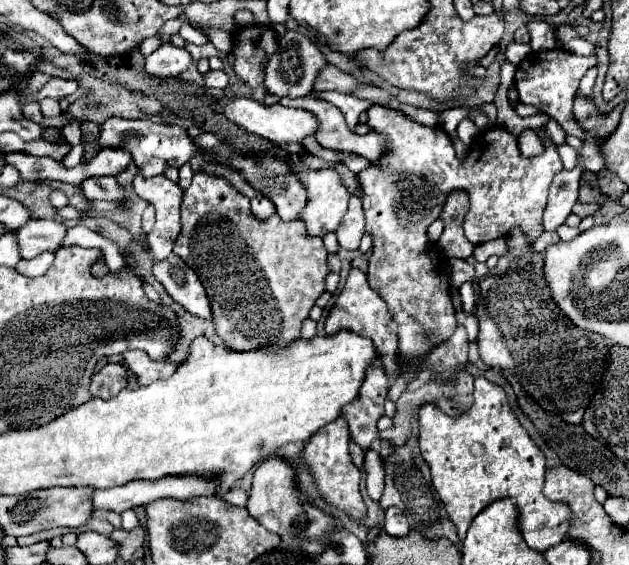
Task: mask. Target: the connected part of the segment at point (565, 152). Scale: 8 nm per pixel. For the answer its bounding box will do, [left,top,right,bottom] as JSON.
[558,145,576,169]

